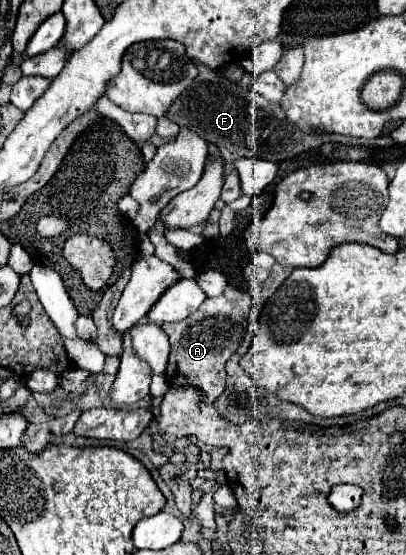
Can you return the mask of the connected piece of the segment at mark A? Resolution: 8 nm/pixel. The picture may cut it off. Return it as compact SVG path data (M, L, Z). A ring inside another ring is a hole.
M227 286L217 298L207 298L197 312L181 322L163 324L161 328L169 334L171 356L167 364L169 384L197 386L205 394L205 402L213 402L225 390L225 364L237 352L249 324L253 308L253 296L247 290ZM185 376L185 378L177 378Z

